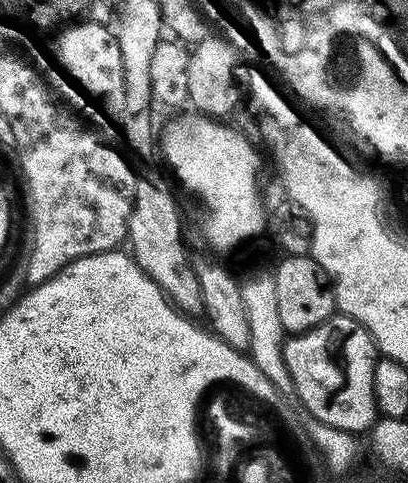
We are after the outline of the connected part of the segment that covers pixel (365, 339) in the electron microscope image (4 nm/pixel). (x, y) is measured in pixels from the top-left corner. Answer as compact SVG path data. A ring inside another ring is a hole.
M335 313L325 323L303 331L300 335L290 335L283 342L282 357L290 374L290 386L293 394L298 394L302 407L311 416L313 422L323 423L332 429L346 431L352 436L361 436L369 432L380 418L378 402L374 397L374 366L378 364L380 352L374 345L374 339L352 317Z

